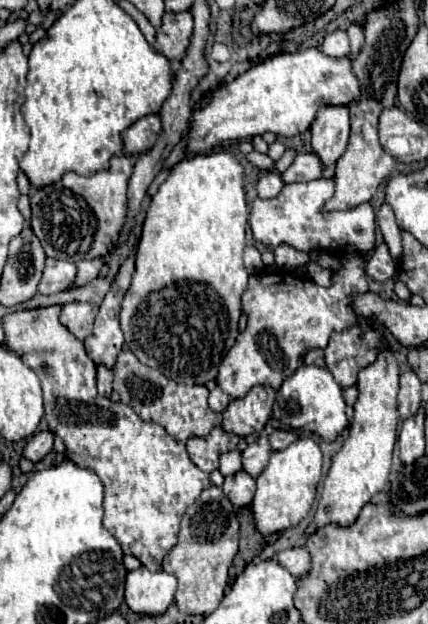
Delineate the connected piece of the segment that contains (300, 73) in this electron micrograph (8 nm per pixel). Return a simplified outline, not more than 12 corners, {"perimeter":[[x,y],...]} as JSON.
{"perimeter":[[282,51],[192,111],[188,151],[350,105],[350,57]]}

